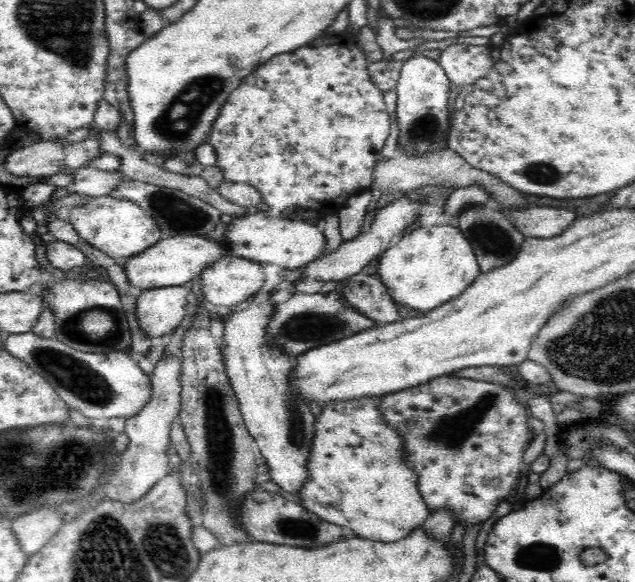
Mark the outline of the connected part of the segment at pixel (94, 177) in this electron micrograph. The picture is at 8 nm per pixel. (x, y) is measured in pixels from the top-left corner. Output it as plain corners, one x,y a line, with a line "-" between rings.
88,166
77,169
73,177
73,182
68,187
69,190
86,197
109,195
124,179
124,176
117,170
104,171

